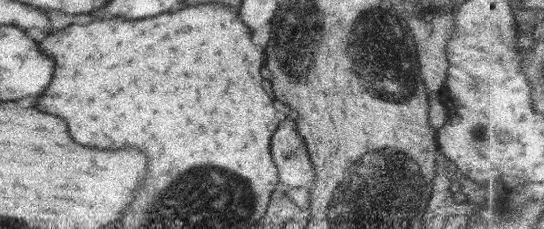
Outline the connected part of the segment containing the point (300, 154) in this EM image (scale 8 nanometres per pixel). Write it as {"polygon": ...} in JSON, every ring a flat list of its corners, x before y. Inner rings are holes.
{"polygon":[[282,122,274,130,269,153,277,170,278,182,285,191,309,186,314,180,314,167,308,159,306,145,290,122]]}

